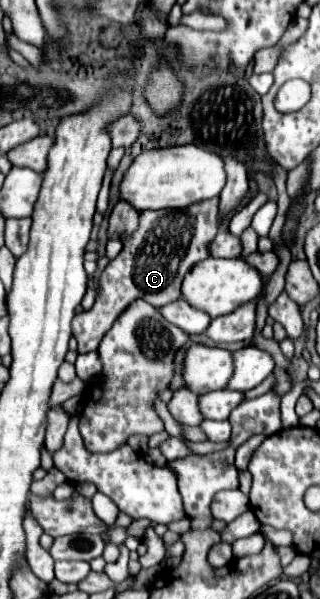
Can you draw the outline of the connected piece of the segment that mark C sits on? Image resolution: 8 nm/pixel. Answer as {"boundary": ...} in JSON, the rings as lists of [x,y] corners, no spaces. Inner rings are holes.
{"boundary":[[[217,196],[213,200],[201,200],[201,204],[189,204],[181,210],[145,210],[141,212],[139,230],[123,240],[123,250],[115,260],[107,264],[101,274],[101,292],[89,312],[81,312],[73,318],[73,336],[79,342],[79,354],[97,350],[101,338],[109,332],[117,316],[135,300],[143,298],[155,308],[161,308],[181,298],[183,276],[201,260],[209,256],[207,244],[219,232],[217,228]]]}

